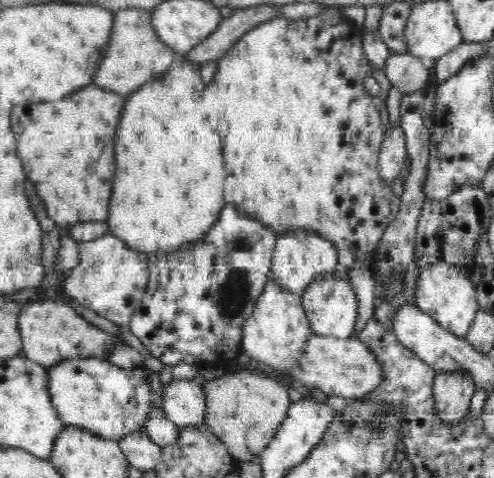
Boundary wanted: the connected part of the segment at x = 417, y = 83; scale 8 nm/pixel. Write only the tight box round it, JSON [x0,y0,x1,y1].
[382,53,433,96]

